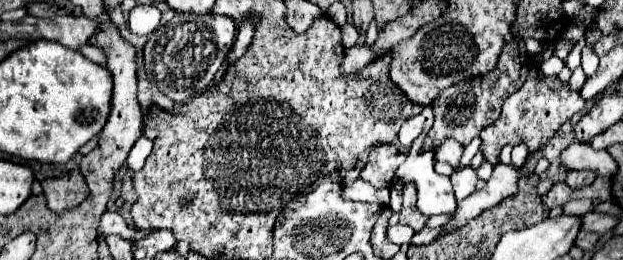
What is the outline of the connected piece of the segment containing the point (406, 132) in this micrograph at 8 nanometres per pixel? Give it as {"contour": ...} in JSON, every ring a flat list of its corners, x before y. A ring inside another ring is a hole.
{"contour":[[424,106,420,114,408,118,408,120,402,124,400,134,398,134,400,142,402,142,404,146,412,146,412,142,414,142,420,134,426,134,426,132,432,128,432,118,434,118,434,116,432,116,432,106]]}

